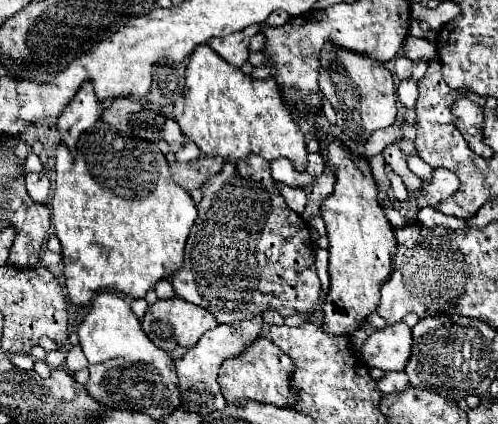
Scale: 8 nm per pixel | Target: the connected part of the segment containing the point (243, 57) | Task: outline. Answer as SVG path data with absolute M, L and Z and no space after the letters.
M250 26L248 30L242 30L240 34L230 34L224 38L210 38L206 44L222 56L232 66L242 66L248 60L248 40L260 32L260 26Z

